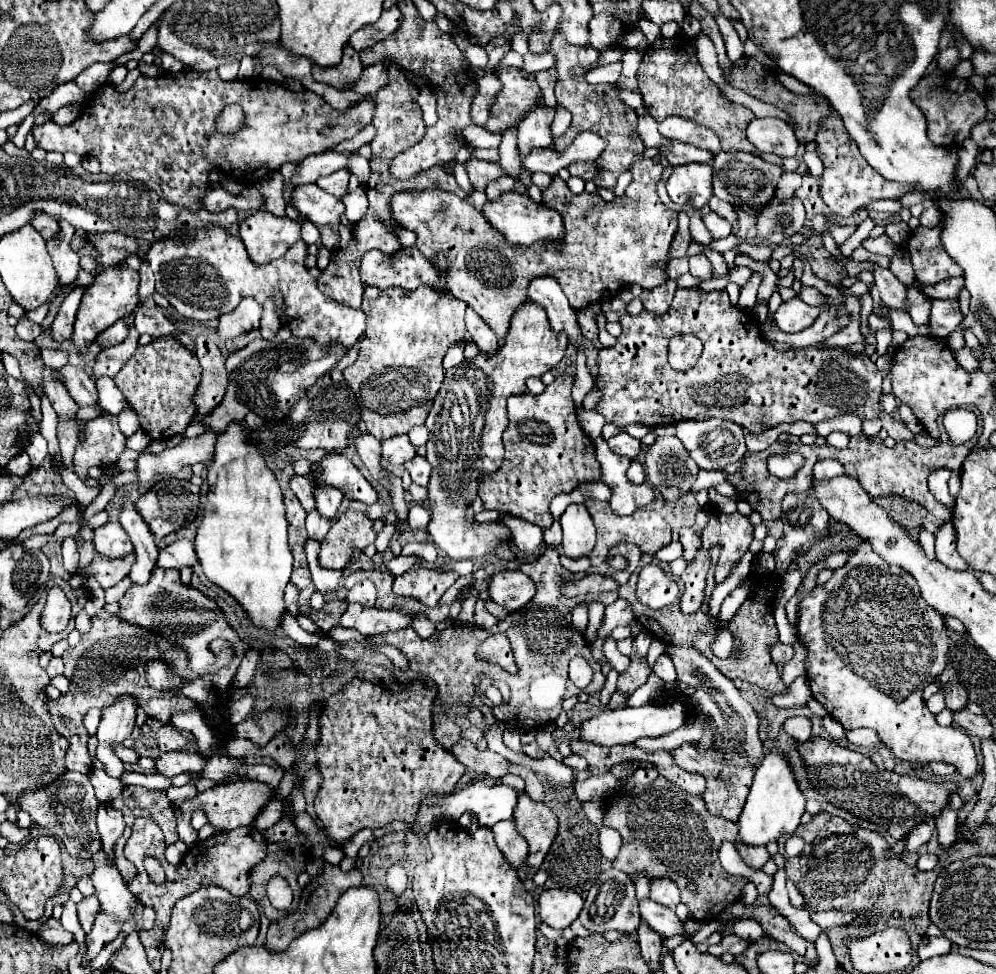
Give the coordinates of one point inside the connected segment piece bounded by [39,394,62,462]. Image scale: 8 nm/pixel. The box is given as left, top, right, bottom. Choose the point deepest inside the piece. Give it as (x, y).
(48, 427)

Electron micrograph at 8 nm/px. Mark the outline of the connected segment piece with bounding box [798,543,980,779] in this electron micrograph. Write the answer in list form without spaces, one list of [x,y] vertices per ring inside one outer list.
[[[862,543],[844,567],[834,569],[828,583],[818,585],[802,599],[798,637],[808,647],[806,673],[814,699],[820,701],[846,731],[870,727],[902,761],[942,761],[954,765],[964,779],[974,779],[978,775],[978,757],[970,737],[958,727],[940,727],[922,701],[924,687],[930,685],[946,665],[948,635],[942,615],[930,609],[920,597],[920,589],[910,573],[886,563],[868,543]]]

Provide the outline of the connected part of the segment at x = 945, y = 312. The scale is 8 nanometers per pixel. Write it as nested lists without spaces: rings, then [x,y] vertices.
[[[934,299],[932,311],[930,311],[930,335],[944,339],[948,333],[952,333],[962,323],[962,315],[958,309],[958,301],[946,301],[946,299]]]

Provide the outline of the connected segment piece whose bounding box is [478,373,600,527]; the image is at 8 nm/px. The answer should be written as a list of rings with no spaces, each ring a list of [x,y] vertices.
[[[562,373],[550,383],[544,393],[540,395],[512,395],[508,397],[508,427],[504,431],[504,449],[506,457],[498,471],[484,473],[478,483],[478,495],[486,509],[496,509],[500,513],[508,513],[520,519],[526,519],[538,527],[550,527],[554,517],[550,513],[550,501],[560,491],[574,491],[586,481],[598,481],[600,479],[600,463],[596,459],[596,449],[592,439],[584,433],[576,419],[576,407],[570,397],[574,385],[574,377],[568,373]]]

